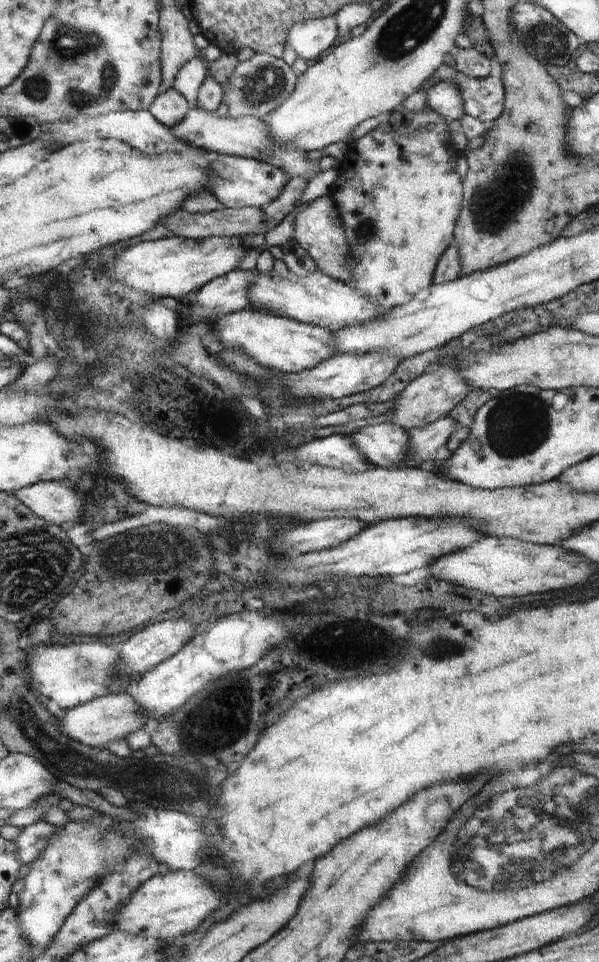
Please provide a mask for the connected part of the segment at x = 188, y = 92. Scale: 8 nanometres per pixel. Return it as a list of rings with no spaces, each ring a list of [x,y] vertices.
[[[196,57],[182,68],[173,84],[186,96],[194,109],[199,106],[199,94],[204,83],[210,77],[209,72],[209,64],[205,64],[202,58]]]

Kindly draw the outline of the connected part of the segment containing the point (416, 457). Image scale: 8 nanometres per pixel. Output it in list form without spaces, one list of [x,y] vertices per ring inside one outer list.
[[[445,416],[442,420],[437,420],[428,426],[408,431],[411,453],[405,466],[428,467],[432,465],[438,448],[444,446],[448,442],[450,434],[460,427],[462,425],[455,418]]]

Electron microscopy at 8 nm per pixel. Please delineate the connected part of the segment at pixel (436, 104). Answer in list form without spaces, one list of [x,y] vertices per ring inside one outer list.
[[[450,81],[438,82],[427,90],[427,106],[446,119],[461,120],[466,116],[463,112],[461,90]]]

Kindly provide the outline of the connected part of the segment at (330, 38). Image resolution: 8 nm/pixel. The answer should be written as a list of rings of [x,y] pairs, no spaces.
[[[335,15],[305,20],[290,29],[287,34],[287,48],[294,49],[298,57],[305,61],[317,60],[322,52],[336,42],[338,35]]]

